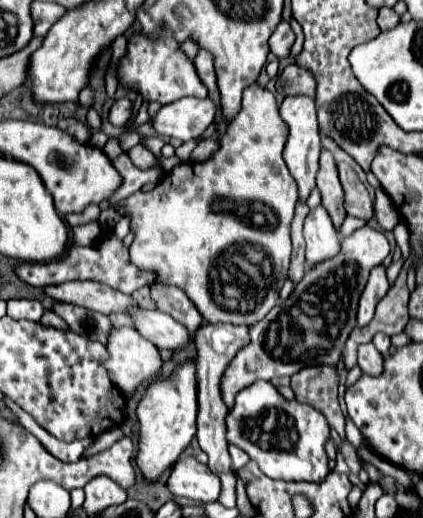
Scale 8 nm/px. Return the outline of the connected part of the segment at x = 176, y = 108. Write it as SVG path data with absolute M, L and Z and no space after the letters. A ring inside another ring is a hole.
M182 97L170 105L164 105L152 119L152 125L158 135L190 141L200 137L212 125L216 109L218 105L210 97Z

